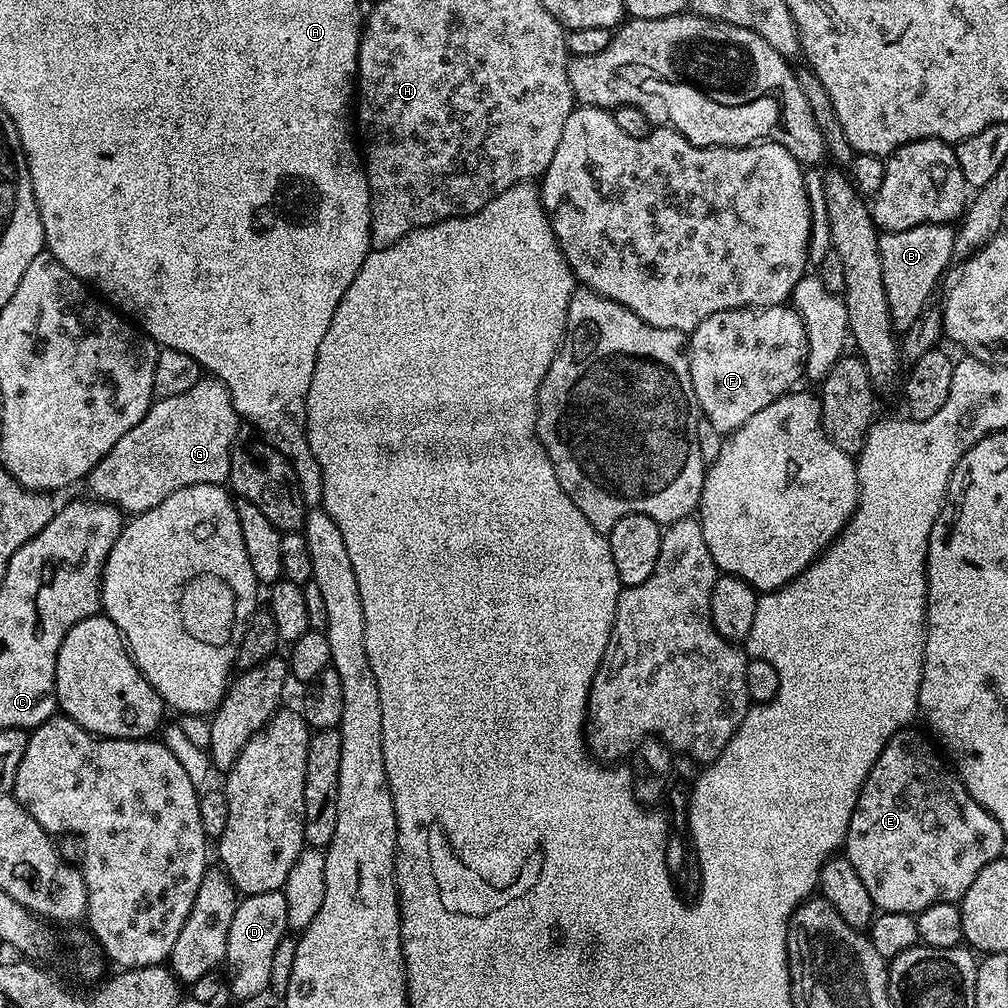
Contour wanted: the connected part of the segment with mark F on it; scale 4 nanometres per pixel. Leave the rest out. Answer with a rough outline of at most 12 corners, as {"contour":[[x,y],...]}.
{"contour":[[787,303],[722,310],[686,344],[703,419],[731,434],[805,375]]}

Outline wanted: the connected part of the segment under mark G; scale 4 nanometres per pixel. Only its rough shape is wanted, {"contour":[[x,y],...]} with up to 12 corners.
{"contour":[[221,380],[156,400],[92,467],[124,514],[223,485],[238,417]]}

